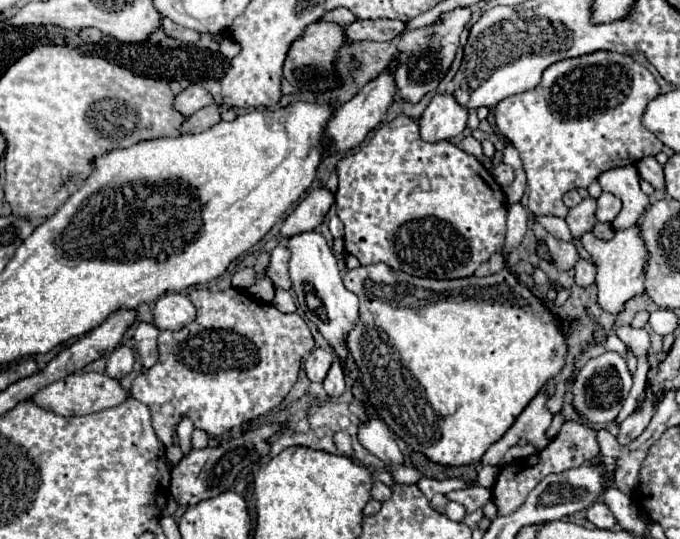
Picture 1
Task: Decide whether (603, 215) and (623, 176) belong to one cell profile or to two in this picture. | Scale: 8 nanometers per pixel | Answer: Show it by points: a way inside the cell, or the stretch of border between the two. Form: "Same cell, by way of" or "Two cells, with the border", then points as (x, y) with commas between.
Two cells, with the border (603, 192), (612, 193), (612, 195), (615, 195), (622, 201), (622, 210), (616, 215), (611, 224)

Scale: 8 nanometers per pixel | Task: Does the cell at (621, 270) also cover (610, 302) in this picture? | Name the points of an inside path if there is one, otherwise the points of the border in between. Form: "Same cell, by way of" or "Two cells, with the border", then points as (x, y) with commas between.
Same cell, by way of (616, 286)

